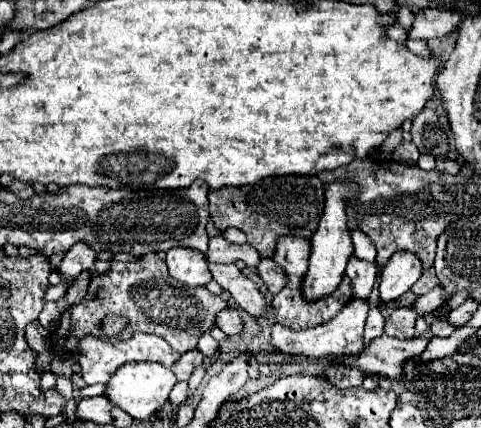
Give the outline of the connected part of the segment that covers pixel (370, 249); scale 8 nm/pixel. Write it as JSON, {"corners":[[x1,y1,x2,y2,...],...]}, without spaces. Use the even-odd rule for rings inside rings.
{"corners":[[350,231,352,243,354,243,354,253,358,259,366,259,366,261,374,261,376,259,376,247,372,245,372,241,368,241,368,237,364,237,364,233,360,231]]}

